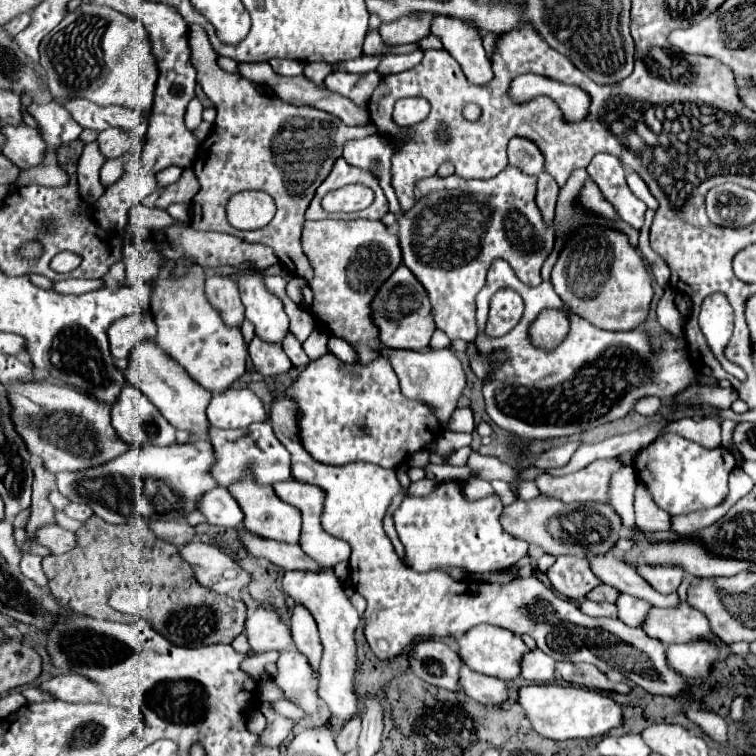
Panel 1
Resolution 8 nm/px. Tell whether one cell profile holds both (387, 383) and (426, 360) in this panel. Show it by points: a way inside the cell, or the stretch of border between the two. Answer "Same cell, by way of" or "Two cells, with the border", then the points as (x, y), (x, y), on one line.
Two cells, with the border (382, 356), (385, 356), (388, 362), (392, 364), (399, 378), (402, 394), (406, 398), (430, 405), (434, 409), (437, 421), (444, 428)

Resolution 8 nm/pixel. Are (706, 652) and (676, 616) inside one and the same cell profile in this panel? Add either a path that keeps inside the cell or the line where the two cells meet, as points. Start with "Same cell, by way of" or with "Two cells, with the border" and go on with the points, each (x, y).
Two cells, with the border (666, 646), (692, 643), (693, 641), (700, 640), (710, 641), (718, 647), (720, 658)

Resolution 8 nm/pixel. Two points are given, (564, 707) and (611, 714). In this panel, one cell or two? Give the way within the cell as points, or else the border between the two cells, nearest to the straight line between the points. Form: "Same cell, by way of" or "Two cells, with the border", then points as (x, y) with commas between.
Same cell, by way of (590, 703)

